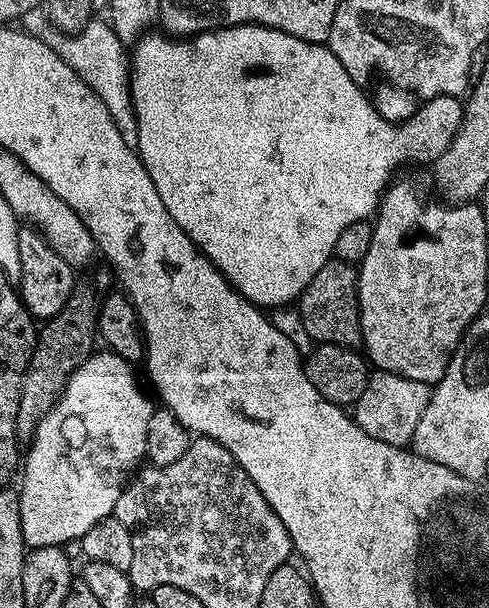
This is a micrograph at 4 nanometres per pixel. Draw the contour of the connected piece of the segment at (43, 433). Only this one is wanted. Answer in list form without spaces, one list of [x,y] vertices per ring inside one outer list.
[[[94,352],[89,355],[87,361],[78,368],[72,376],[69,377],[69,382],[65,386],[64,392],[61,393],[61,399],[49,409],[47,416],[43,416],[43,420],[37,423],[37,431],[33,433],[31,439],[31,447],[33,451],[29,454],[29,459],[24,459],[23,469],[19,474],[19,482],[21,478],[21,486],[19,485],[19,520],[21,521],[21,535],[25,541],[26,547],[34,546],[59,546],[64,547],[65,542],[76,543],[82,536],[91,529],[94,524],[99,524],[99,520],[110,517],[112,515],[115,504],[119,500],[121,491],[129,485],[129,479],[133,477],[135,471],[142,465],[143,459],[146,457],[145,449],[147,448],[147,428],[148,421],[151,420],[155,411],[154,404],[149,403],[150,395],[144,394],[141,391],[141,386],[137,383],[137,378],[133,375],[134,367],[119,355],[112,352]]]

